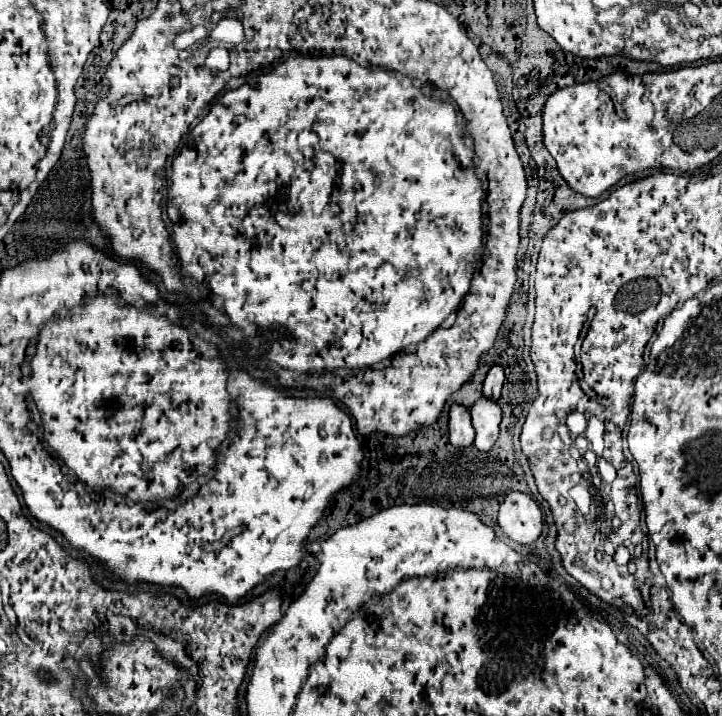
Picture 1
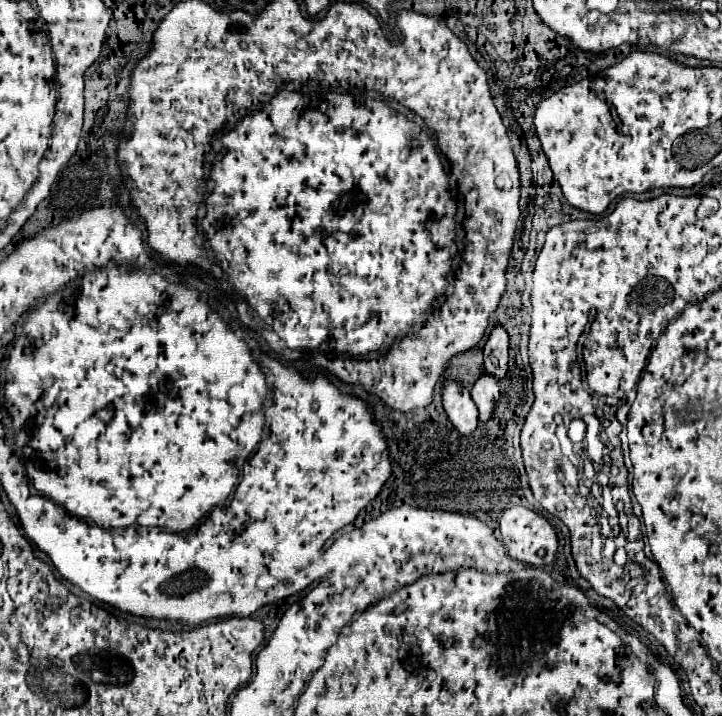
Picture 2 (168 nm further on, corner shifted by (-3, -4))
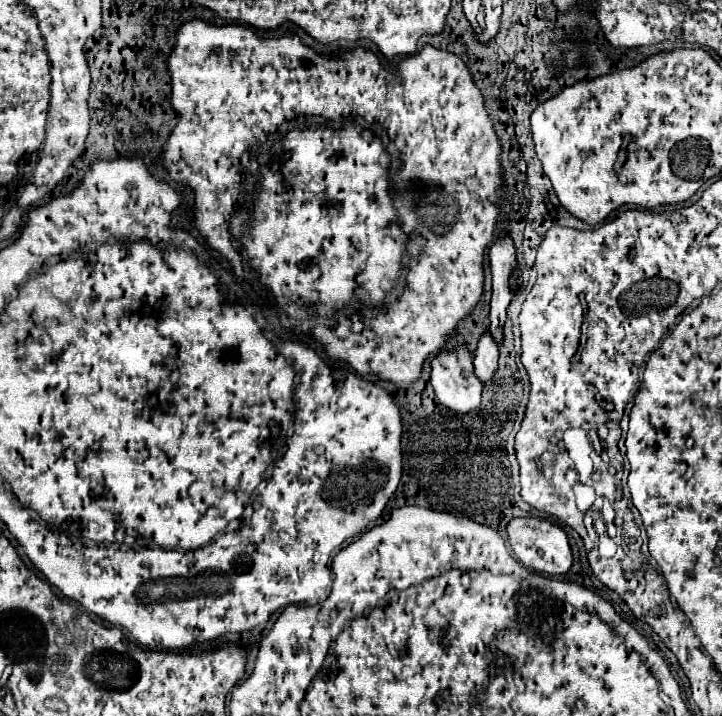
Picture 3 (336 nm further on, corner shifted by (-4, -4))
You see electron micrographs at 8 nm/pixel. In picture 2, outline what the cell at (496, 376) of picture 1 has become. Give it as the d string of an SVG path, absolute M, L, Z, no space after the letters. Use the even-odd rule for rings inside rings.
M496 325L484 345L484 369L502 379L508 371L508 333Z

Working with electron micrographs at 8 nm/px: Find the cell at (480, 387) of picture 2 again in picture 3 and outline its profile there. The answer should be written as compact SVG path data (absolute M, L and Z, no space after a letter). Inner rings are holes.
M485 333L479 341L473 365L475 365L475 375L479 377L481 383L487 383L493 379L497 371L497 359L499 359L499 345L491 339L489 333Z

